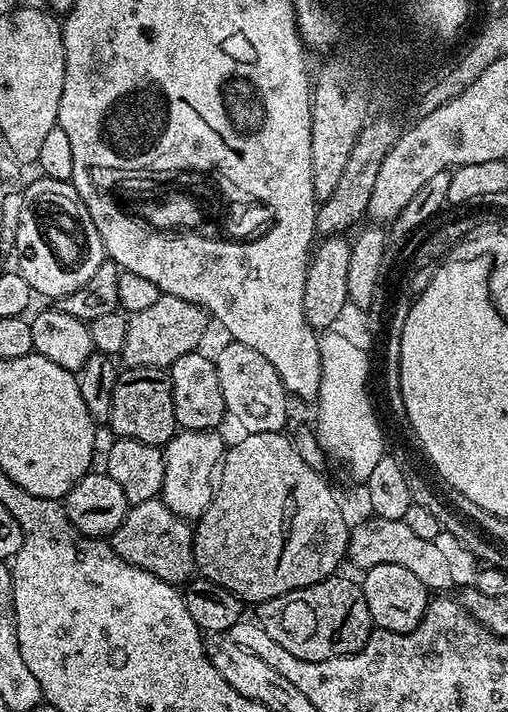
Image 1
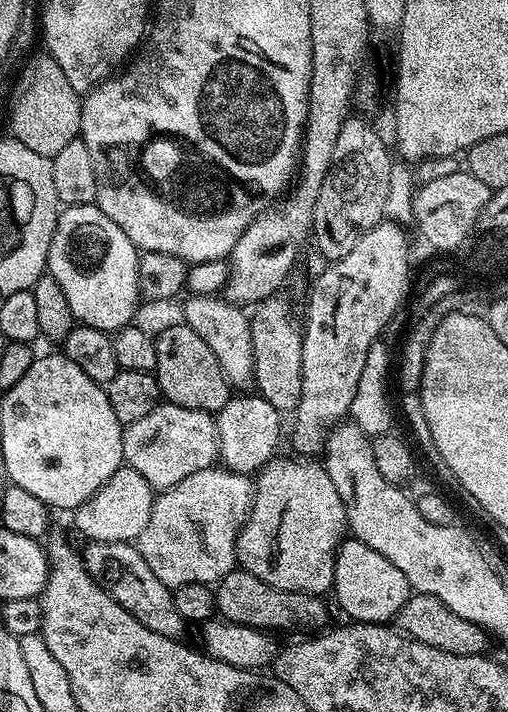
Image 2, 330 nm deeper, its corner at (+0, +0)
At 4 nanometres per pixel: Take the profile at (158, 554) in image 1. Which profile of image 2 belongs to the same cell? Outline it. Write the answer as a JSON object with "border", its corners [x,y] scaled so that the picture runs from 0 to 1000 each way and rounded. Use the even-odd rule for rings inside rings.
{"border":[[[419,654],[358,671],[350,683],[321,687],[301,701],[295,733],[264,760],[303,801],[303,812],[335,827],[390,817],[411,823],[467,796],[465,757],[496,716],[500,674],[494,667]]]}

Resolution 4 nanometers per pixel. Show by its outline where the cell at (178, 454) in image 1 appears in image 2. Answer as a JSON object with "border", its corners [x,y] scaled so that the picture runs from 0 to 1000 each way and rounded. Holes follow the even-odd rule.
{"border":[[[459,553],[445,565],[445,570],[437,570],[437,576],[423,580],[433,617],[431,645],[439,656],[451,657],[457,663],[510,664],[512,659],[545,639],[543,628],[551,624],[555,580],[539,570],[531,570],[524,559],[510,553],[494,555]]]}

